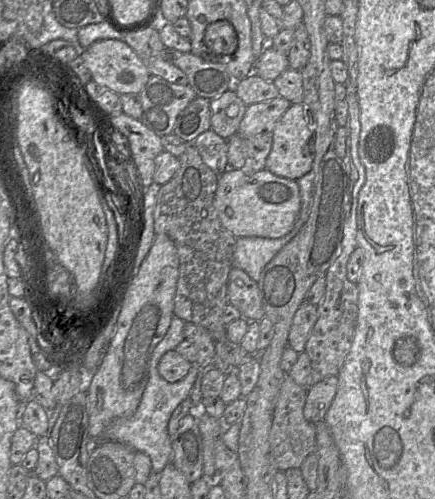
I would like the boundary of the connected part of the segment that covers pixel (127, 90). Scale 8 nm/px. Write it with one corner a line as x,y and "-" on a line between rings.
123,40
96,41
86,49
81,48
78,56
82,57
92,80
119,95
140,94
151,76
140,57

